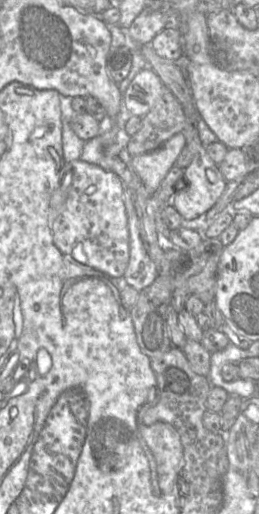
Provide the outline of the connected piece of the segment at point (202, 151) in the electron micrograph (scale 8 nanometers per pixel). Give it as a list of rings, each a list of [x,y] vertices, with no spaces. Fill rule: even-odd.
[[[186,117],[186,124],[183,130],[184,137],[186,139],[186,147],[191,151],[193,159],[190,165],[184,169],[184,179],[187,186],[175,194],[171,203],[182,216],[185,221],[196,221],[201,215],[204,215],[223,194],[227,181],[219,171],[219,166],[210,158],[204,146],[199,138],[197,129],[198,118]],[[212,169],[217,178],[214,181],[209,181],[206,176],[206,170]]]

